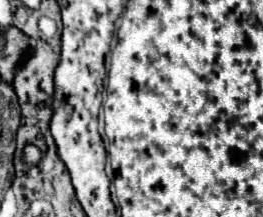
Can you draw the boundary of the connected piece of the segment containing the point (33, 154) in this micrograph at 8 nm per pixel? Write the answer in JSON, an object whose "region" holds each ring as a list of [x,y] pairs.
{"region":[[[25,144],[25,148],[23,148],[23,162],[27,166],[33,166],[33,164],[39,164],[39,160],[41,160],[39,148],[33,146],[33,144]]]}

